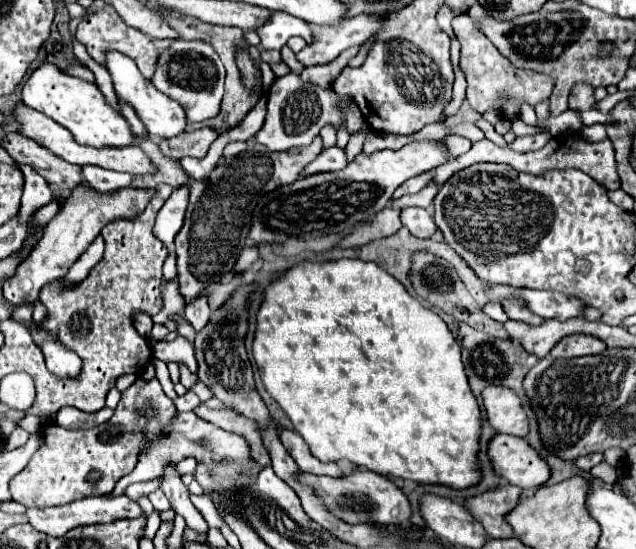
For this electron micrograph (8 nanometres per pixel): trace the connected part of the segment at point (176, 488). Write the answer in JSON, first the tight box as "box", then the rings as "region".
{"box":[160,465,208,533],"region":[[[168,465],[162,473],[162,483],[160,489],[164,491],[164,495],[170,499],[170,505],[176,509],[178,515],[182,515],[186,519],[186,525],[198,533],[206,533],[208,525],[204,521],[204,517],[200,515],[200,511],[192,505],[190,501],[190,491],[188,487],[184,487],[180,475],[176,473],[176,465]]]}

